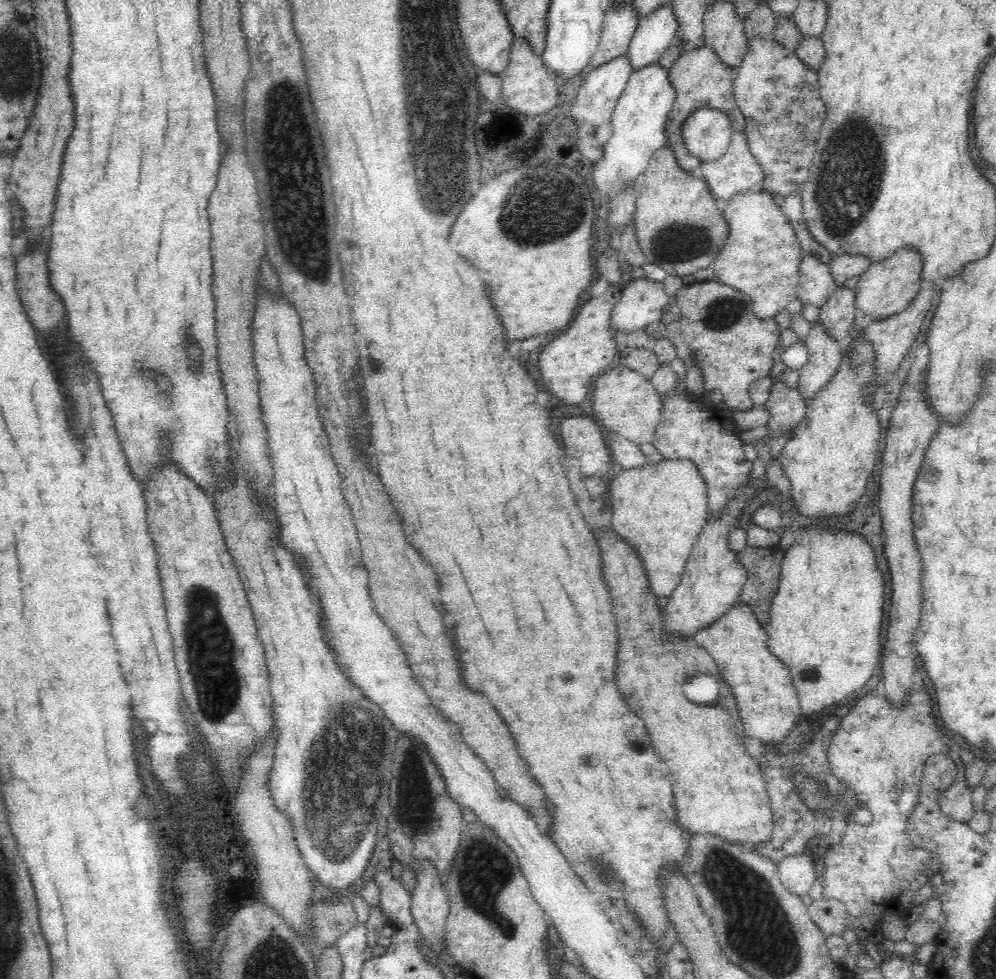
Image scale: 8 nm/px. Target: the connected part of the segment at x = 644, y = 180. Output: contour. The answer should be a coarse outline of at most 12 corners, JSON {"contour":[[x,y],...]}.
{"contour":[[659,148],[633,224],[667,274],[708,268],[728,221],[704,178]]}

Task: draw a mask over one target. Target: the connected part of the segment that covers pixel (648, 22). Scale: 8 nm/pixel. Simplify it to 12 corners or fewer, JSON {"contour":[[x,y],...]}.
{"contour":[[670,2],[643,16],[626,52],[633,72],[675,40]]}

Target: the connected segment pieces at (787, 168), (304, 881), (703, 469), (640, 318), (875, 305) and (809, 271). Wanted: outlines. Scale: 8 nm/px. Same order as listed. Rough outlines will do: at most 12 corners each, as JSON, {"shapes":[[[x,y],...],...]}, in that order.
{"shapes":[[[774,34],[733,80],[748,149],[779,201],[808,180],[827,107]],[[278,729],[239,774],[234,812],[264,900],[300,935],[312,882],[269,776]],[[661,397],[652,444],[690,459],[706,483],[708,517],[752,470],[730,412]],[[662,281],[626,284],[611,312],[612,331],[661,321],[669,311]],[[900,247],[870,263],[854,288],[873,321],[902,312],[922,289],[924,259]],[[803,253],[796,297],[820,308],[837,289],[829,263]]]}

